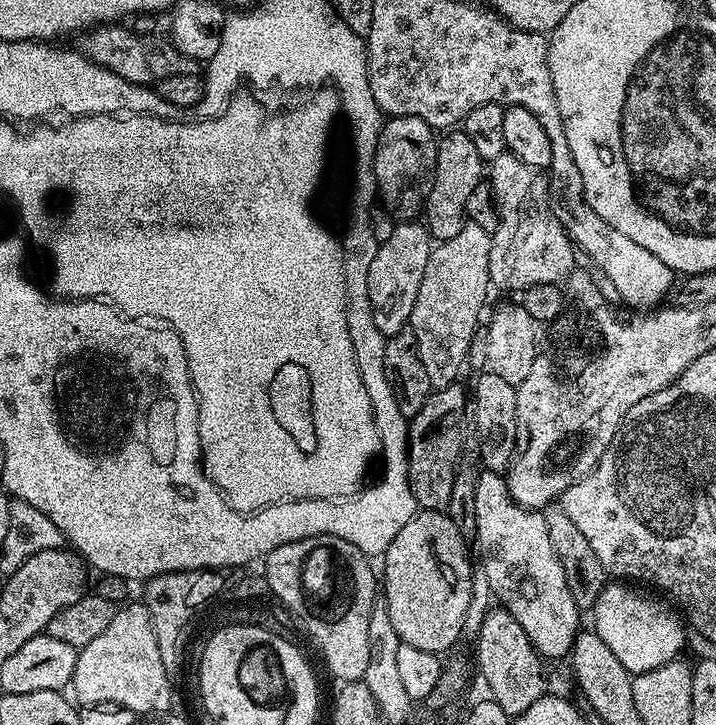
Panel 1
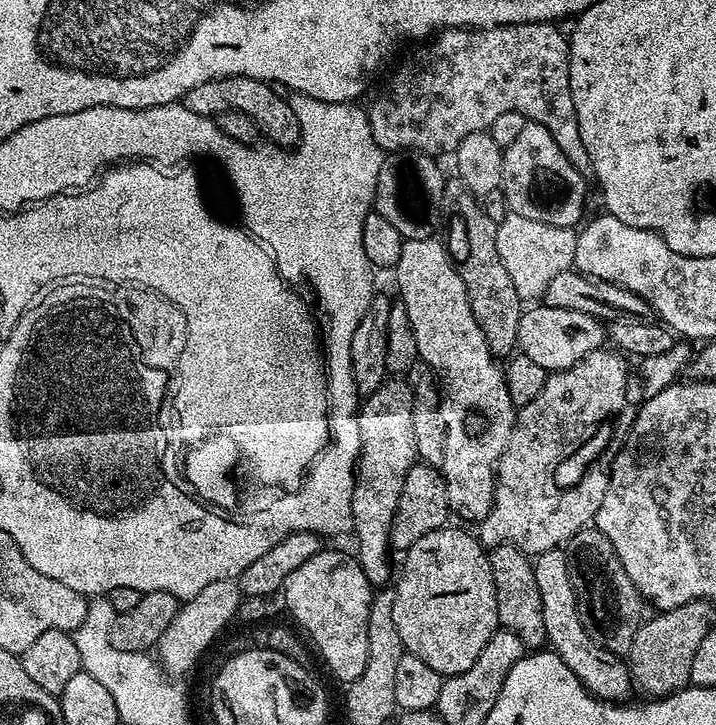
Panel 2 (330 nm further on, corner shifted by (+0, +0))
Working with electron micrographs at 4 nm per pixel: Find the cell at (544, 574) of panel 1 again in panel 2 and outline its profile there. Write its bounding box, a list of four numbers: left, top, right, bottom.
[394,236,518,510]

